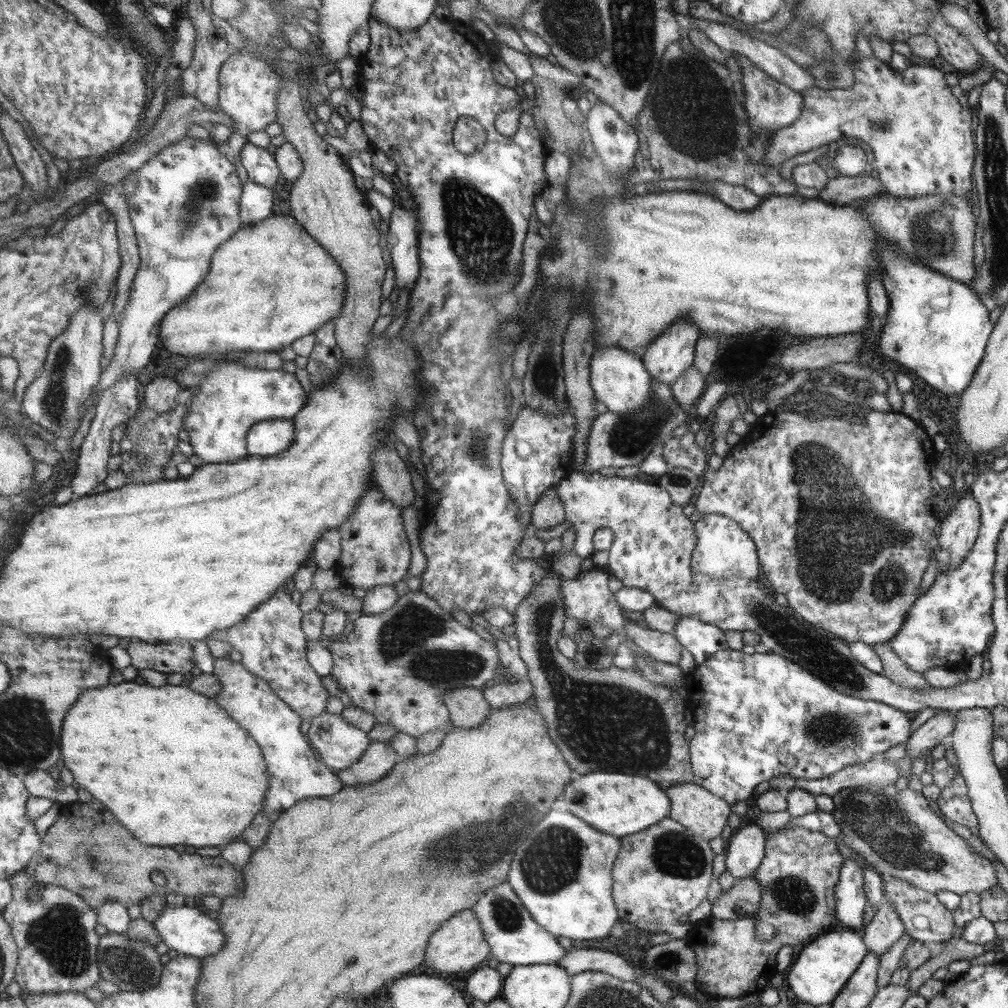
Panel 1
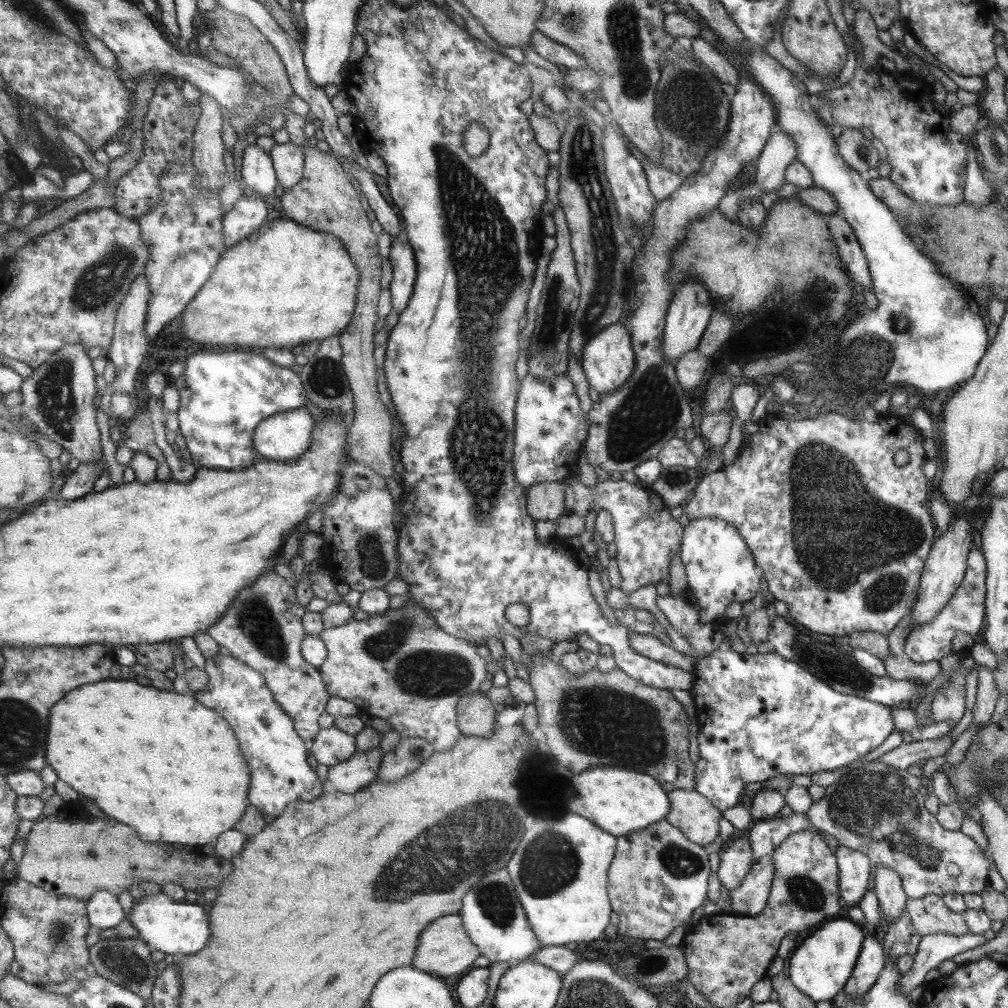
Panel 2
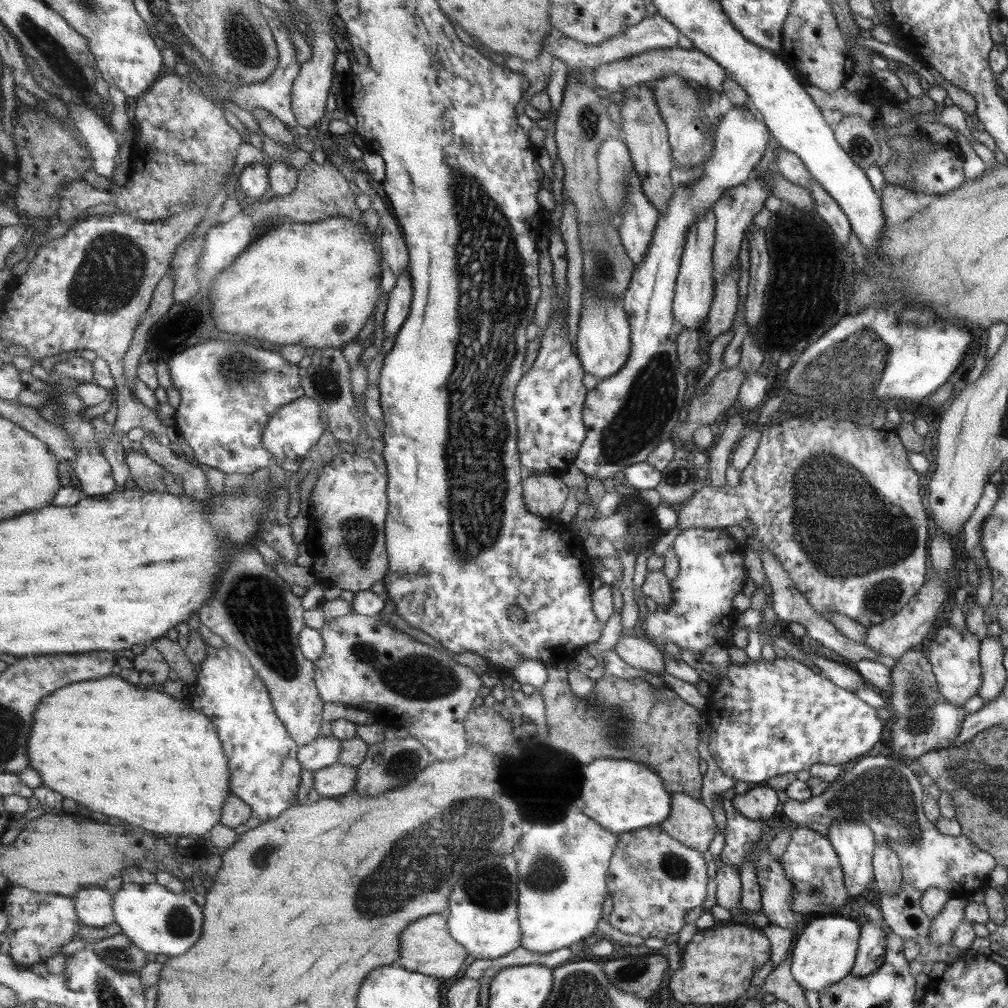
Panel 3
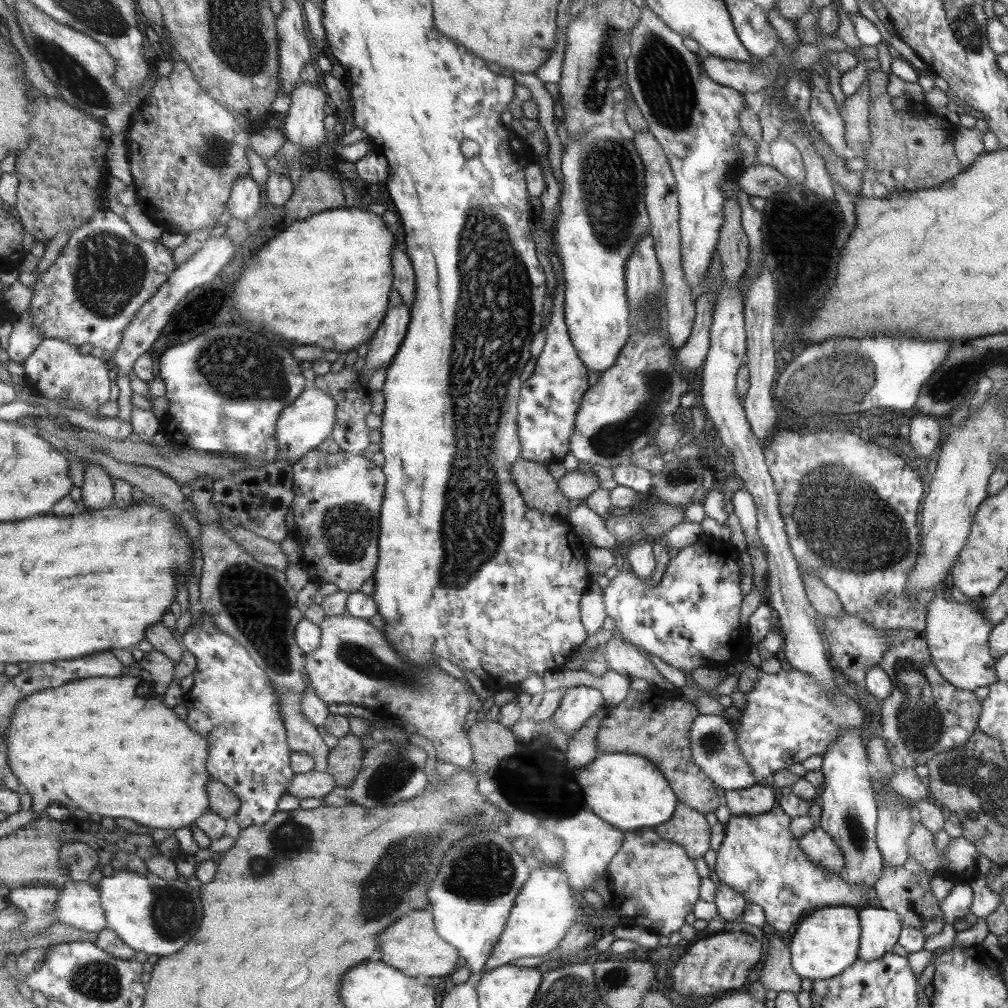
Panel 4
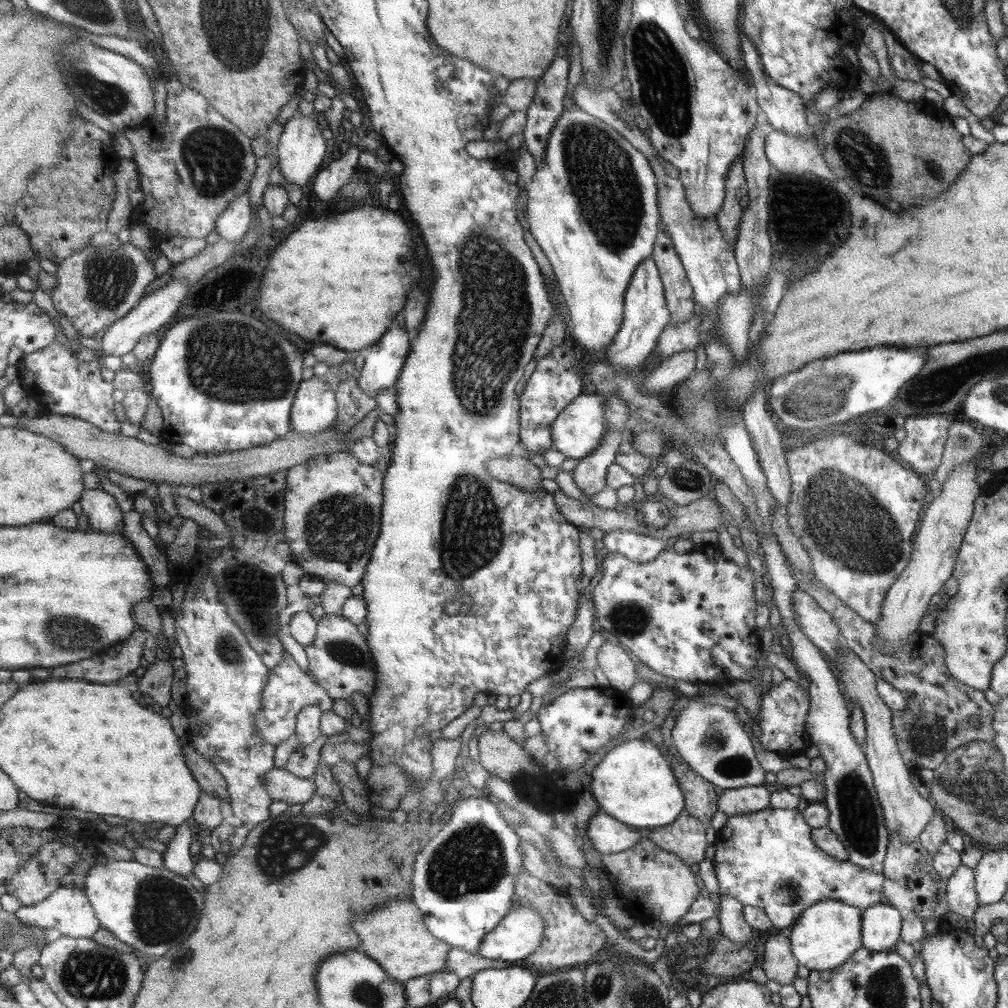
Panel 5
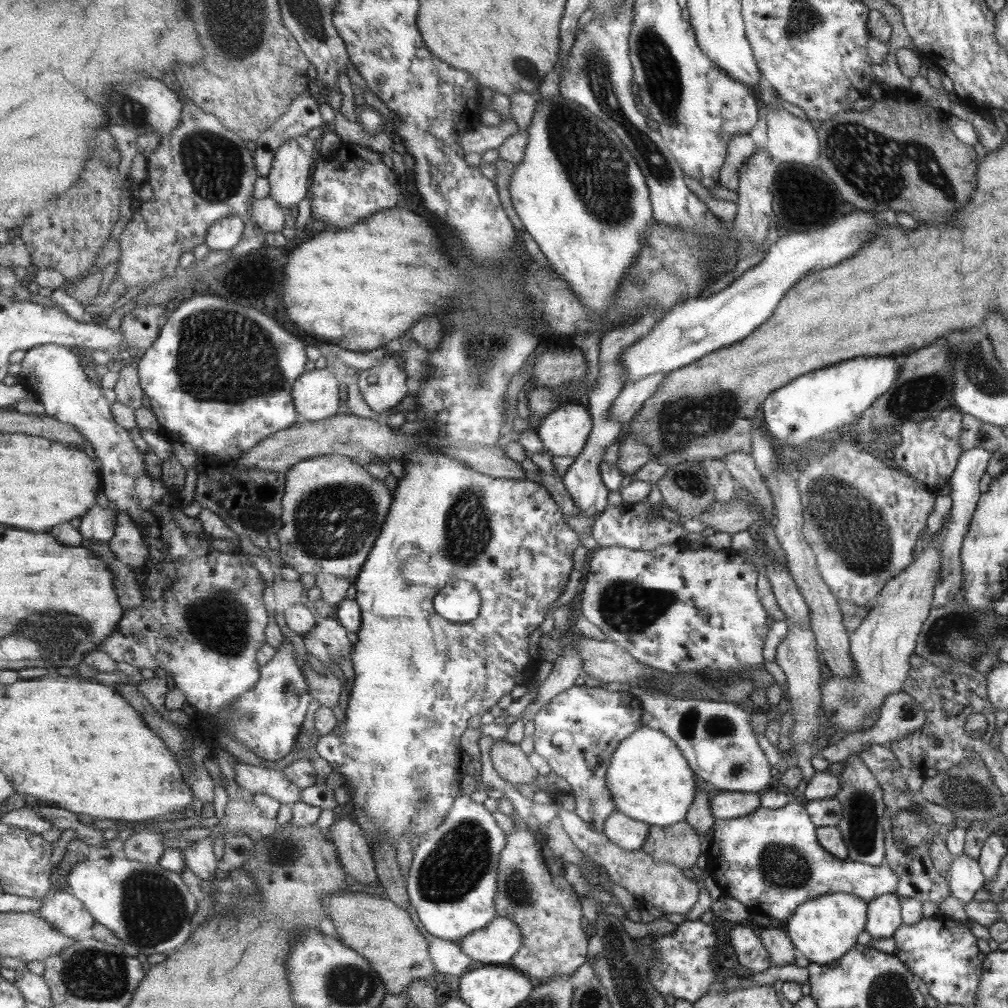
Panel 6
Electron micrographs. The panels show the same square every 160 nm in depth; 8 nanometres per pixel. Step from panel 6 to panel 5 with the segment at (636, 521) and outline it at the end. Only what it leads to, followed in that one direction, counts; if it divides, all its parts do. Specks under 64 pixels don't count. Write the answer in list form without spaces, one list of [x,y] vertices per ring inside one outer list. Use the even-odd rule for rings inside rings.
[[[623,529],[610,530],[600,540],[608,553],[618,552],[638,563],[647,562],[657,556],[665,549],[666,541],[664,538],[653,538]]]

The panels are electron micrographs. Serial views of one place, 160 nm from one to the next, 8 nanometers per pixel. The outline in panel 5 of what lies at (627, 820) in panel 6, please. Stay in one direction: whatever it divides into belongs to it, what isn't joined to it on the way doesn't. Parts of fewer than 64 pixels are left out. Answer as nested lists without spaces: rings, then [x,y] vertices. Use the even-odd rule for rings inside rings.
[[[607,814],[593,816],[587,822],[587,828],[585,828],[585,836],[591,840],[591,846],[597,852],[603,852],[603,854],[615,854],[615,852],[627,851],[639,843],[639,839],[641,839],[643,834],[644,831],[631,828],[627,824],[621,824],[621,822],[613,820]]]

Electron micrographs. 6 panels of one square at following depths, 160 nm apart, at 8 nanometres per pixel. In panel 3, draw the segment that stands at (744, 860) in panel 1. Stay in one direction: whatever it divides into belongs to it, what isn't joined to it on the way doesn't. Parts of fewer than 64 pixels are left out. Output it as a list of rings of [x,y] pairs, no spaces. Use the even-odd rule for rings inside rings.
[[[717,862],[715,904],[729,910],[735,910],[735,906],[740,903],[740,878],[734,868]]]

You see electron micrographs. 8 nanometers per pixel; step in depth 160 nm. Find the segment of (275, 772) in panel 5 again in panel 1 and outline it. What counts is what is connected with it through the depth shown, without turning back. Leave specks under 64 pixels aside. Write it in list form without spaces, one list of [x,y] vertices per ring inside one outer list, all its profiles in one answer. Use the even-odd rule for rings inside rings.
[[[372,742],[355,764],[337,771],[345,787],[361,787],[381,781],[401,761],[400,754],[389,742]]]

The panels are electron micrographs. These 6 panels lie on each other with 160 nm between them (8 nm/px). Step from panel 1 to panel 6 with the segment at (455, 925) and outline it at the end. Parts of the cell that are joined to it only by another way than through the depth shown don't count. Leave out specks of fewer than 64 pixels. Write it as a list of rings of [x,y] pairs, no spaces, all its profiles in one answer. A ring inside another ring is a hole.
[[[343,890],[325,897],[323,904],[327,906],[338,938],[369,961],[386,984],[389,995],[401,994],[411,981],[434,974],[425,937],[417,931],[408,912],[396,902],[388,897]]]

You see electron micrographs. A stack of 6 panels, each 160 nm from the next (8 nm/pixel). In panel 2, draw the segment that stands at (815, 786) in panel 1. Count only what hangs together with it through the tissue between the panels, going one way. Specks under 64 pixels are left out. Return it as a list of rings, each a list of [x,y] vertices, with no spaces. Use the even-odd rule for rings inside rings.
[[[946,734],[933,739],[902,742],[896,748],[872,761],[883,761],[883,764],[891,765],[893,768],[906,770],[911,764],[920,765],[928,758],[938,761],[953,744],[953,741],[953,737]]]

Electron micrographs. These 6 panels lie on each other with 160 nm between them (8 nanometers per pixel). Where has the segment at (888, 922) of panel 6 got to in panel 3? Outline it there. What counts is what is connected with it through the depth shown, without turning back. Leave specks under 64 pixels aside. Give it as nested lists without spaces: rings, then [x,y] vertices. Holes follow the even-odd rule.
[[[863,922],[859,932],[858,954],[854,956],[854,966],[849,974],[862,977],[876,971],[885,959],[886,933],[873,922]]]

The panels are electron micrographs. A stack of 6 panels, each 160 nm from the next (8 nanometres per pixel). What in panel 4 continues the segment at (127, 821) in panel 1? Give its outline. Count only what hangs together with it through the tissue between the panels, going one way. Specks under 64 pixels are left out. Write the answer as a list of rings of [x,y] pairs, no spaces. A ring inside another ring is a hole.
[[[127,673],[121,678],[89,678],[89,680],[75,680],[61,688],[47,688],[43,692],[35,692],[33,696],[23,698],[11,719],[11,728],[8,728],[6,743],[8,746],[8,771],[17,778],[20,787],[27,791],[31,797],[32,812],[41,814],[53,802],[61,802],[65,808],[79,808],[85,812],[99,812],[111,818],[131,818],[143,826],[153,829],[165,829],[169,832],[180,828],[190,828],[211,810],[211,798],[207,793],[207,786],[211,774],[207,770],[208,742],[204,736],[199,736],[188,722],[183,722],[172,708],[167,708],[161,697],[151,698],[151,702],[137,696],[137,686],[141,682],[136,673]]]

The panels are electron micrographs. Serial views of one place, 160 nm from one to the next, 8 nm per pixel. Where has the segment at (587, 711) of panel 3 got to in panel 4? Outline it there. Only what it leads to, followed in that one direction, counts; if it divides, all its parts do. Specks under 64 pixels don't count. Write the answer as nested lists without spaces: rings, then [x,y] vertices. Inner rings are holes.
[[[629,689],[627,696],[617,706],[606,711],[606,717],[601,719],[601,727],[596,734],[596,752],[609,753],[609,752],[631,752],[636,755],[645,757],[650,760],[658,768],[658,771],[662,773],[662,776],[666,778],[667,784],[673,790],[674,795],[678,799],[678,803],[691,806],[691,809],[706,815],[707,813],[713,813],[713,810],[719,806],[719,796],[715,794],[715,788],[713,788],[713,782],[709,782],[710,778],[705,776],[706,773],[702,772],[702,769],[694,763],[693,757],[690,753],[690,740],[688,740],[688,732],[690,730],[691,723],[698,715],[698,710],[692,703],[686,701],[684,698],[679,697],[677,700],[667,700],[663,702],[661,698],[661,706],[655,706],[651,702],[644,702],[637,694],[635,689]]]

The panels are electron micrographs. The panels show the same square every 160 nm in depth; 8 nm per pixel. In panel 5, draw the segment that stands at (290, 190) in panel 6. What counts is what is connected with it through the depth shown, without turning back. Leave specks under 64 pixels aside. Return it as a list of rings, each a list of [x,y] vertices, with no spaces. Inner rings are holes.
[[[295,113],[293,117],[284,125],[284,133],[280,140],[278,148],[278,168],[280,174],[284,176],[286,182],[297,184],[297,186],[305,186],[311,176],[318,174],[321,168],[328,162],[327,156],[327,140],[321,134],[319,123],[310,114],[303,117],[300,113]]]

